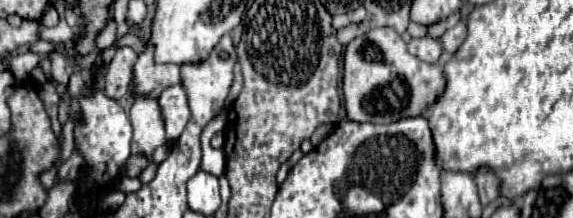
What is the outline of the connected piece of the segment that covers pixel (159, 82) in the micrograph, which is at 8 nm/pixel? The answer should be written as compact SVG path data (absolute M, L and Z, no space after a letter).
M146 44L134 66L136 92L140 96L156 96L164 88L180 82L180 64L156 64L154 44Z

